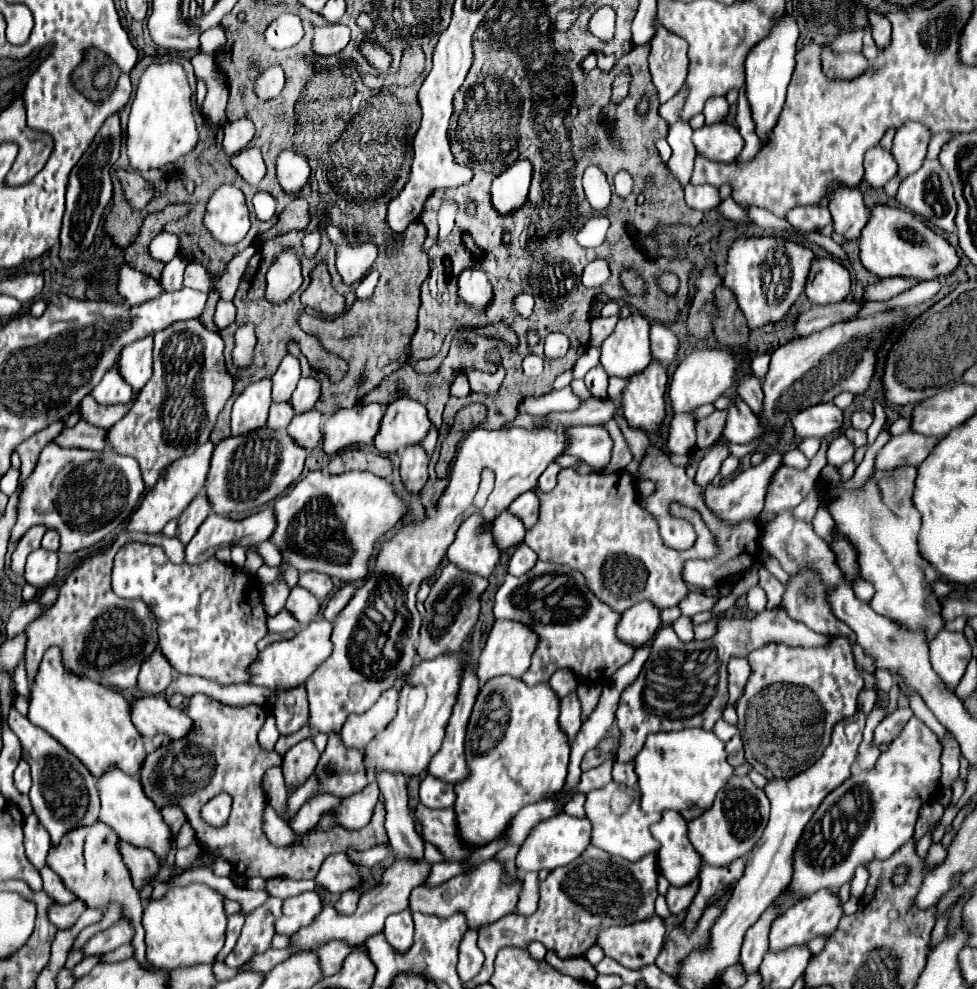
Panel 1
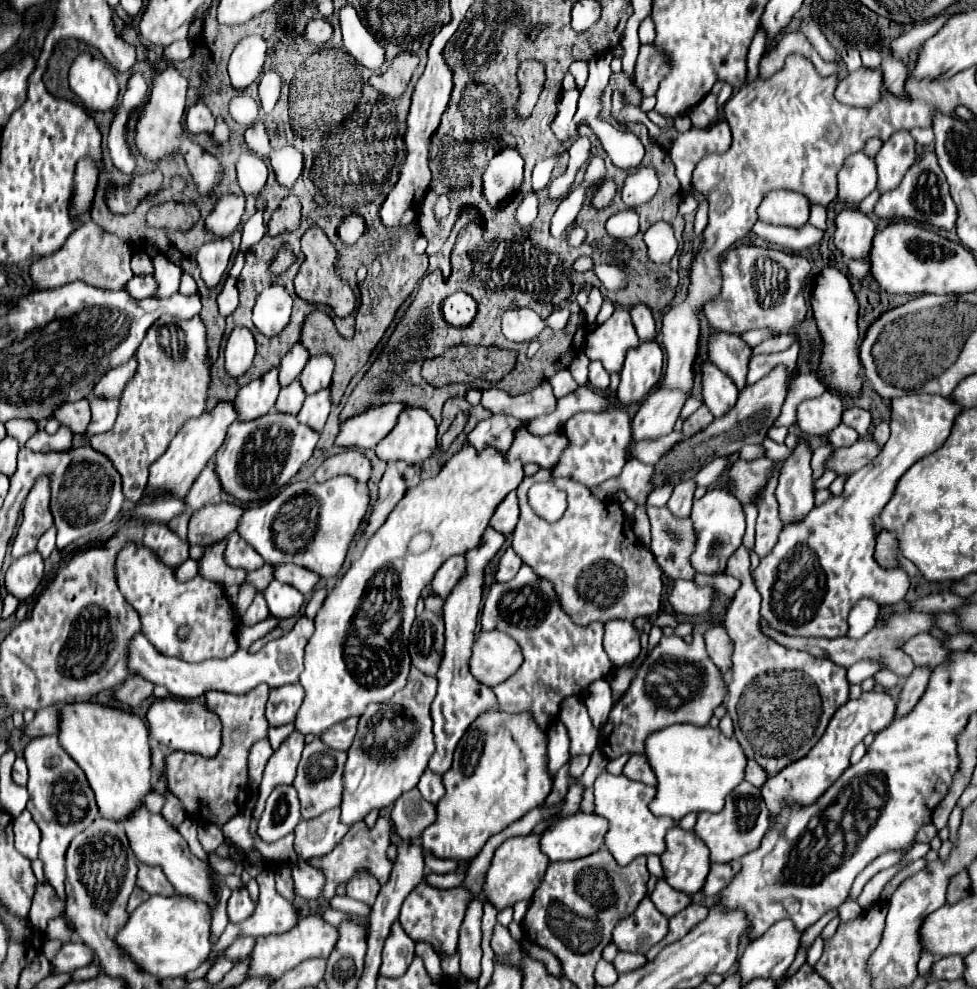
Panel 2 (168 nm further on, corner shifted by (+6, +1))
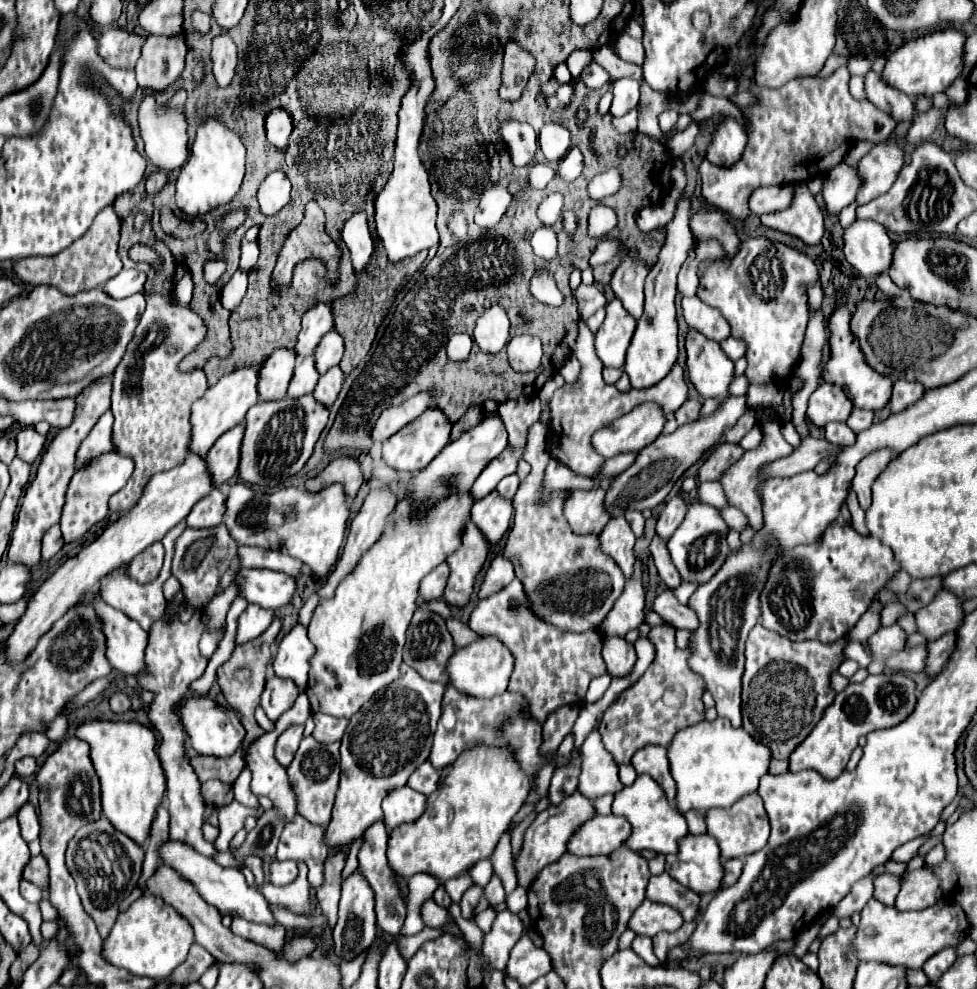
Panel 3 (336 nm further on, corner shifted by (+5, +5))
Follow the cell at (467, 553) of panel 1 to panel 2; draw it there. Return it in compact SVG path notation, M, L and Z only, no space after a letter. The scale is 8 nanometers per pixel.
M455 555L455 557L447 559L447 563L443 563L443 567L437 571L435 579L431 581L431 593L445 599L451 593L451 589L455 587L455 583L463 577L463 571L465 571L463 555Z

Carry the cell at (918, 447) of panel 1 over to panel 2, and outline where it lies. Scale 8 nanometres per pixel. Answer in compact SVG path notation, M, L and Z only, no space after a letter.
M859 439L851 447L839 447L831 453L831 457L825 461L825 469L835 471L837 475L853 475L861 467L865 467L875 455L879 455L881 447L875 445L875 441Z

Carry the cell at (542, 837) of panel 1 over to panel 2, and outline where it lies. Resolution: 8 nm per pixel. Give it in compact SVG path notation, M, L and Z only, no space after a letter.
M575 813L571 817L555 821L551 827L547 827L541 835L541 851L551 859L551 861L567 861L567 859L581 859L587 857L595 851L601 849L603 845L603 835L607 833L607 819L599 815L589 815L589 813Z

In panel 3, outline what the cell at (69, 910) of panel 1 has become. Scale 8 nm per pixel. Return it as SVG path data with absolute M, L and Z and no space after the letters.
M42 855L32 857L28 867L24 869L24 879L38 885L42 891L42 899L46 901L50 897L50 877L48 877L48 863Z

